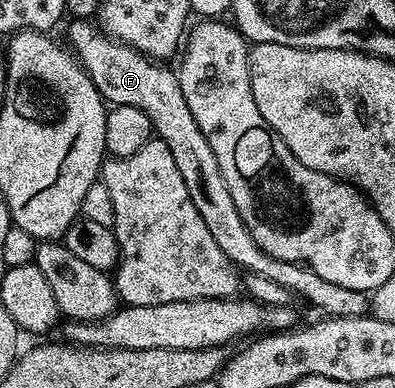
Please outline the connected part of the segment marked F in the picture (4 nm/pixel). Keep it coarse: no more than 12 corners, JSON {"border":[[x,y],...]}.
{"border":[[74,17],[72,53],[113,106],[134,106],[171,148],[215,244],[331,318],[364,290],[273,258],[231,200],[176,73]]}

